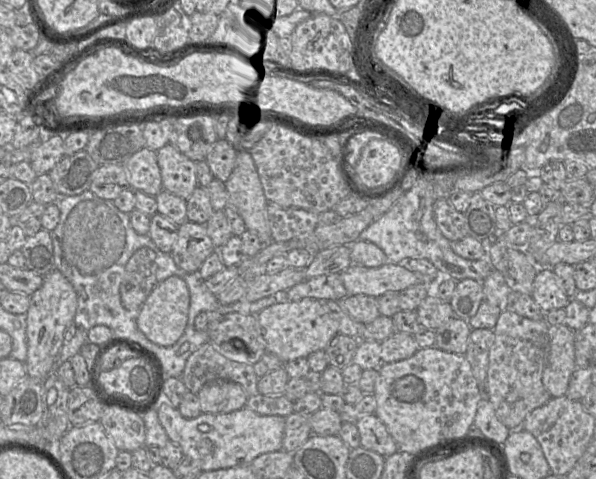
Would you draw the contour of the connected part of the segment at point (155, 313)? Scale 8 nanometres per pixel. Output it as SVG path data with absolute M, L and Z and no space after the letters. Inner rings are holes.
M170 276L154 287L139 308L137 327L153 344L172 346L182 336L187 325L189 303L190 294L185 281L179 276Z

